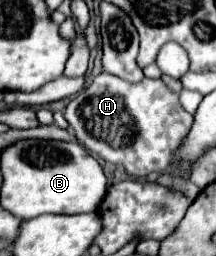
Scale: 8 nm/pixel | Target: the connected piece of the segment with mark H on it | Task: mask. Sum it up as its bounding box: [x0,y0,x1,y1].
[64,72,192,178]

